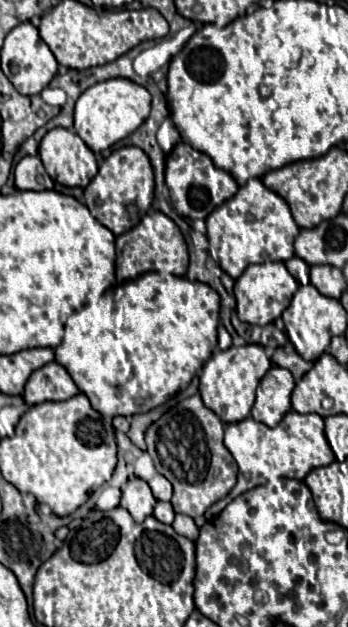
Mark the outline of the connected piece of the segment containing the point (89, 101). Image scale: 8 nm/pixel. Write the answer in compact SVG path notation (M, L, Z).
M126 78L104 80L102 84L90 86L76 100L74 108L74 132L88 144L90 150L102 152L134 132L150 114L150 92Z

